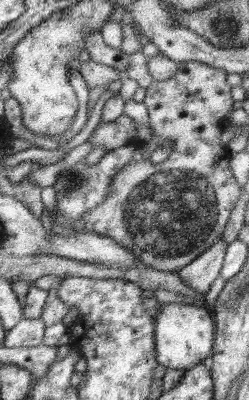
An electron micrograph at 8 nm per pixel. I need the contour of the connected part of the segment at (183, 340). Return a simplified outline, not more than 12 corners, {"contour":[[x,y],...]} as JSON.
{"contour":[[204,305],[155,311],[157,360],[187,372],[211,355]]}

